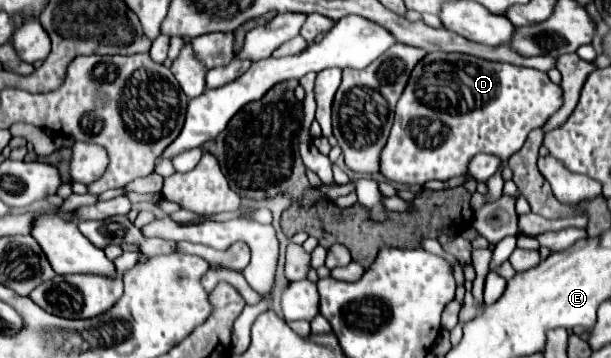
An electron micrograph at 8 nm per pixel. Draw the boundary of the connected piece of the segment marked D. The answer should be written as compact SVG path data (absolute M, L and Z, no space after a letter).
M428 52L412 70L410 80L396 104L396 118L386 146L380 152L380 174L402 186L422 186L428 180L450 180L464 176L472 156L484 152L502 158L504 162L518 152L528 132L542 128L544 122L564 104L562 88L556 86L548 74L532 68L512 64L488 62L468 54Z

